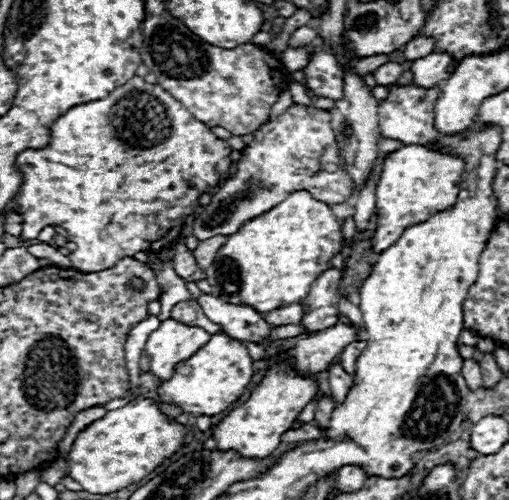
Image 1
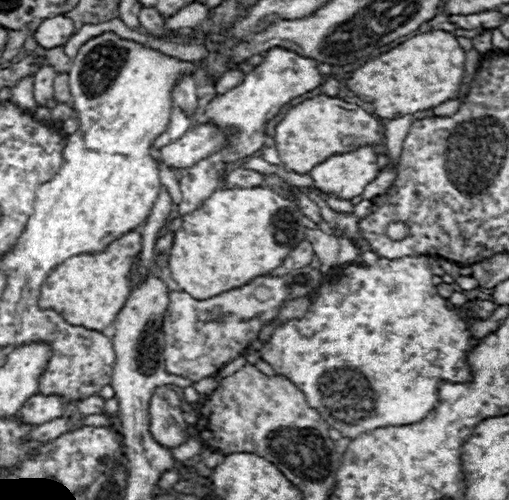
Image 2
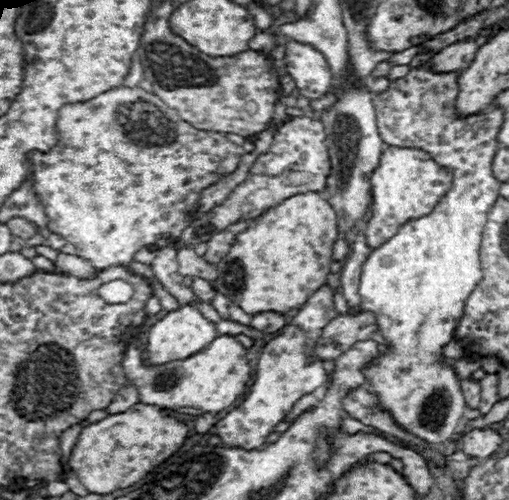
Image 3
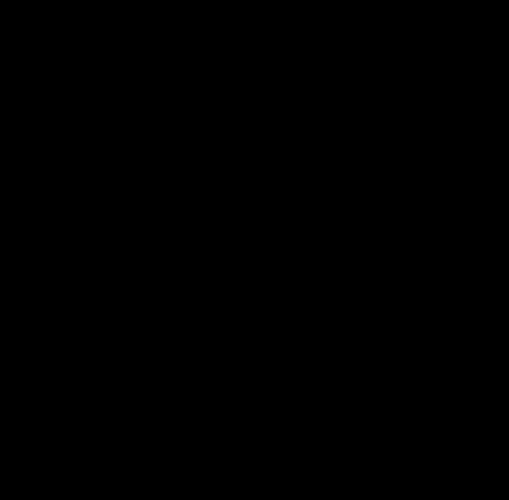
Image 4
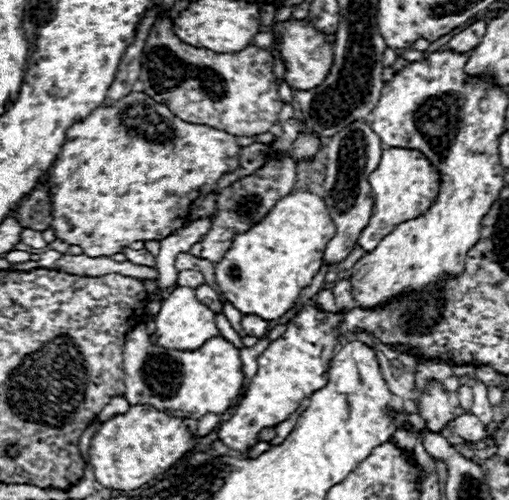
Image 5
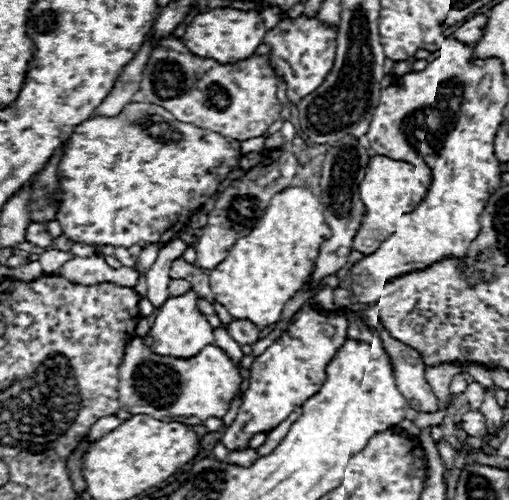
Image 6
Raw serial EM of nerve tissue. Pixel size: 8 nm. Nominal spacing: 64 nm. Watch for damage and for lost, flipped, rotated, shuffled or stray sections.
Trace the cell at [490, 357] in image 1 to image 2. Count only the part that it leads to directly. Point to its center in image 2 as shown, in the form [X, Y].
[41, 91]

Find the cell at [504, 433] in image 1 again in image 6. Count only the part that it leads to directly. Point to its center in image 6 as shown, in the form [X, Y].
[474, 425]

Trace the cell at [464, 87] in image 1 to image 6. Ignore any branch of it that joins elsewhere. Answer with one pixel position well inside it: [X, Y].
[504, 35]

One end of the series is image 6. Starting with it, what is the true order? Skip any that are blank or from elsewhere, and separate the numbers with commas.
6, 5, 3, 2, 1

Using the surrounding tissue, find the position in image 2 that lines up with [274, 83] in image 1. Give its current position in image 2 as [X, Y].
[210, 412]

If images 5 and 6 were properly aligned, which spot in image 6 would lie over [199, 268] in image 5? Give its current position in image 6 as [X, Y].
[193, 276]

